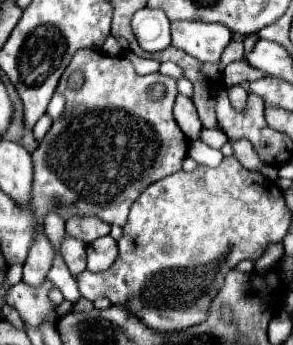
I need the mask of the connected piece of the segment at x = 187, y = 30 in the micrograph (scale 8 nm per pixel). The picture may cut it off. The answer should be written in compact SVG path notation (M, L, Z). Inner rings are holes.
M171 21L171 45L199 61L219 61L219 55L231 37L233 33L219 23Z

